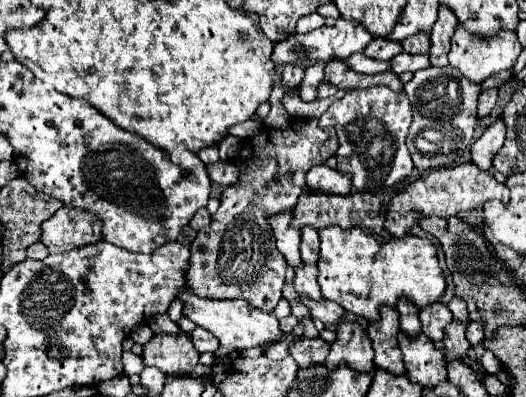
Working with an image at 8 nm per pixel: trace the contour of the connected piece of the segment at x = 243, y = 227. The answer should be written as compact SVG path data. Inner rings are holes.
M290 118L288 128L268 128L262 126L258 134L252 138L244 138L240 142L238 156L234 158L234 164L238 166L238 182L234 186L224 188L220 196L220 208L212 216L210 224L200 230L190 244L190 268L186 272L188 288L202 298L244 298L252 306L260 308L262 312L272 312L282 298L282 286L284 286L284 272L286 262L284 256L276 250L274 234L268 224L268 214L280 212L284 208L292 208L302 194L302 186L306 184L306 172L314 164L324 164L330 156L334 156L338 150L338 138L336 130L320 128L318 118Z

